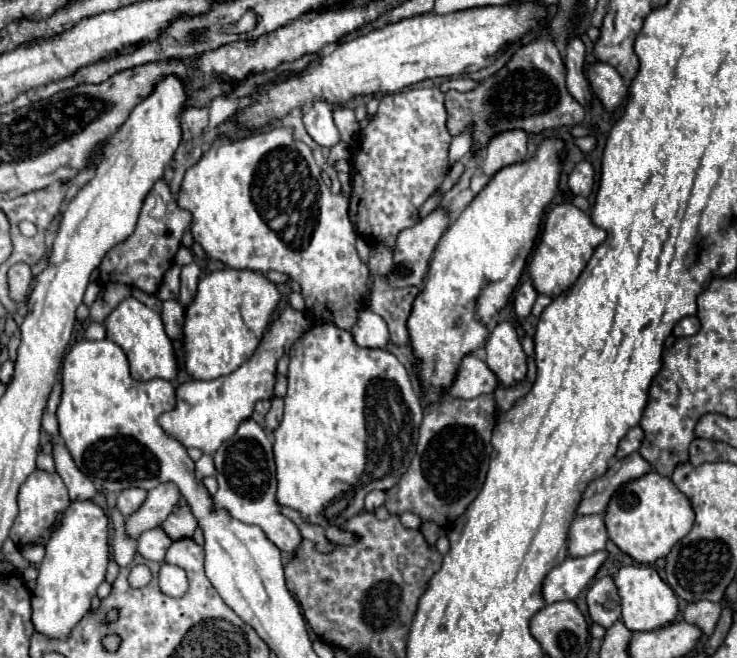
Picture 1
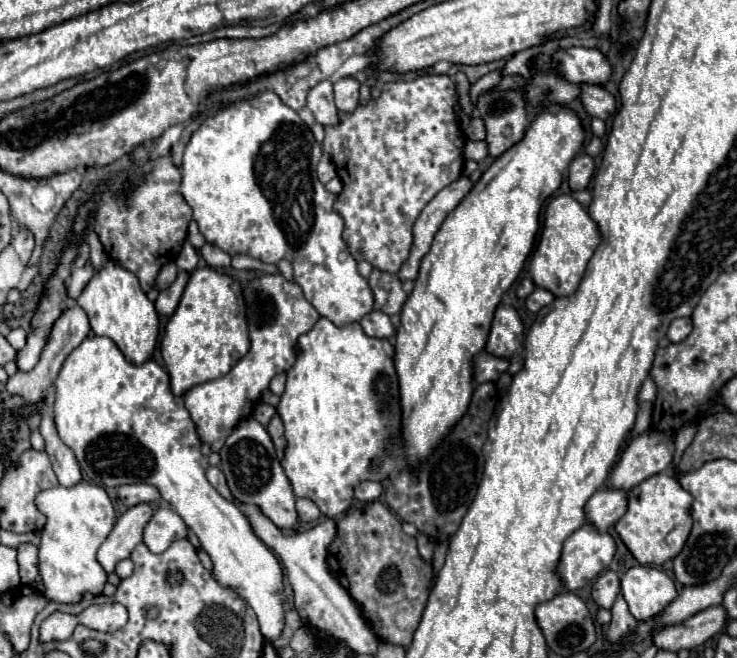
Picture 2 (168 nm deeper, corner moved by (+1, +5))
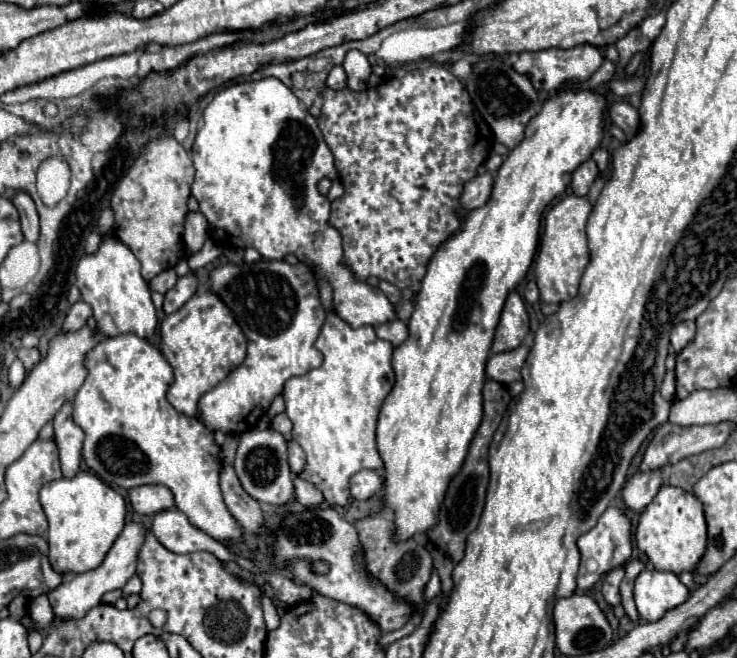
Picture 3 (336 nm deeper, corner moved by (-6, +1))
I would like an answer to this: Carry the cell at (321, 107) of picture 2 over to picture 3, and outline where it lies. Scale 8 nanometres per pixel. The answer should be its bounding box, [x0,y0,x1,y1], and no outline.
[326,65,346,89]

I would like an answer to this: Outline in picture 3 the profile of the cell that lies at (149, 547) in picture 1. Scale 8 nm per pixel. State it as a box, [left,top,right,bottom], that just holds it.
[152,507,258,573]

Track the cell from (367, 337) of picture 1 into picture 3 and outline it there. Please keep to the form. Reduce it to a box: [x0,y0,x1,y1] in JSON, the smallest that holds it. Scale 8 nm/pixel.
[376,319,408,347]

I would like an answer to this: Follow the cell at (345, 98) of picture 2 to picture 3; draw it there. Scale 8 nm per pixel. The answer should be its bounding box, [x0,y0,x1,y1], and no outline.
[342,49,372,91]

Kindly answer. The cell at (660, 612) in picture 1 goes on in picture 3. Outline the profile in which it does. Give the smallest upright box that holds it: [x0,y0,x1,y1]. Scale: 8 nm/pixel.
[634,569,690,623]

